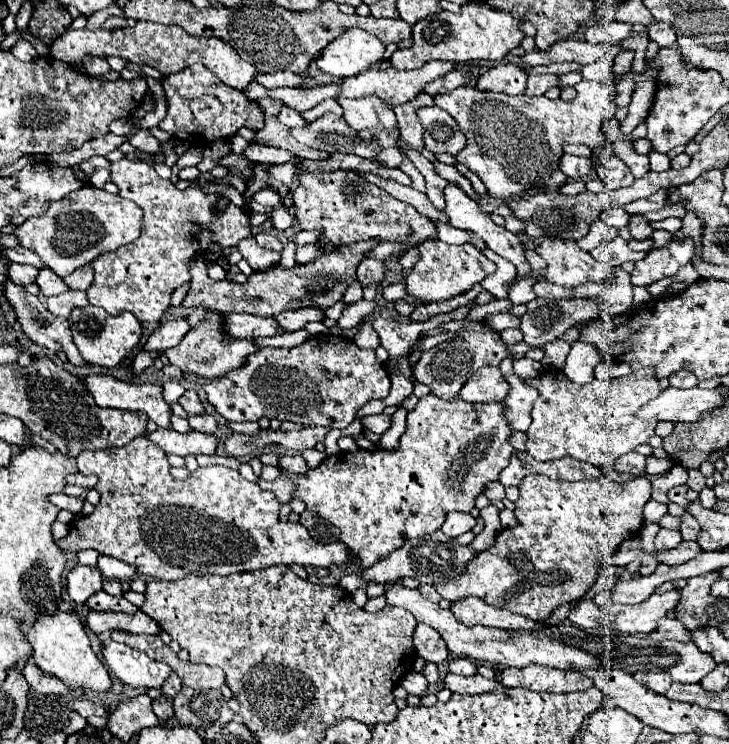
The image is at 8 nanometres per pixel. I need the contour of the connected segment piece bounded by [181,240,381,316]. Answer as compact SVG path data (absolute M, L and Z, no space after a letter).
M359 240L351 246L337 246L333 242L317 242L321 248L329 248L327 254L317 256L309 264L295 264L293 268L283 268L275 264L263 272L253 272L247 276L249 282L235 284L229 280L215 282L207 274L207 266L201 256L195 256L191 262L191 286L187 296L183 298L181 306L185 308L205 308L205 310L219 310L219 312L247 312L255 316L275 316L285 310L299 310L299 308L317 308L327 310L333 304L343 300L345 290L357 280L357 266L363 258L369 256L371 248L377 246L381 240Z

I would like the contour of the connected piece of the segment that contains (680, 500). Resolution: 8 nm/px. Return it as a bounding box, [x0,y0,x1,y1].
[668,486,699,508]

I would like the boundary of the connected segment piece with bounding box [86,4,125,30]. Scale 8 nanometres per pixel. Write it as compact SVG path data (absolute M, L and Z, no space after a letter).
M115 4L108 6L107 8L96 12L95 14L91 15L90 17L87 18L87 25L86 28L89 30L96 30L101 28L101 24L105 22L105 20L109 16L118 16L124 18L124 11L117 7Z

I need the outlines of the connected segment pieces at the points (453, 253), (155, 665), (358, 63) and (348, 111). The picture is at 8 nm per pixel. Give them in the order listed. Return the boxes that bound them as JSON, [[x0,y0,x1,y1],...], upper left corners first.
[[405,240,495,302],[103,642,171,688],[317,28,385,78],[337,96,399,148]]

